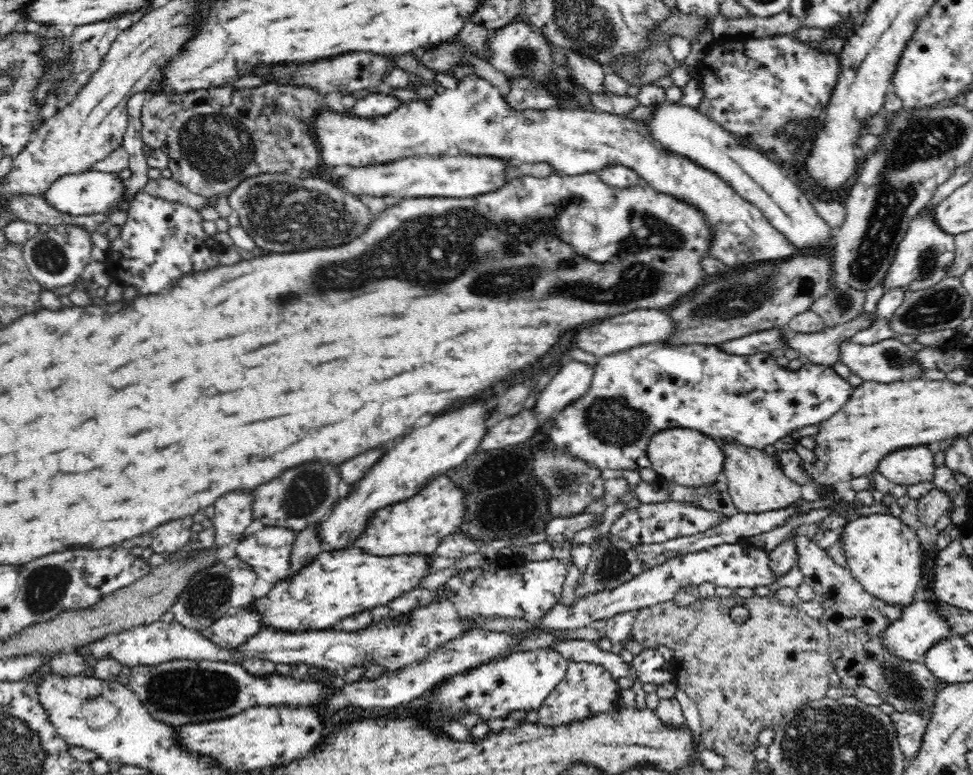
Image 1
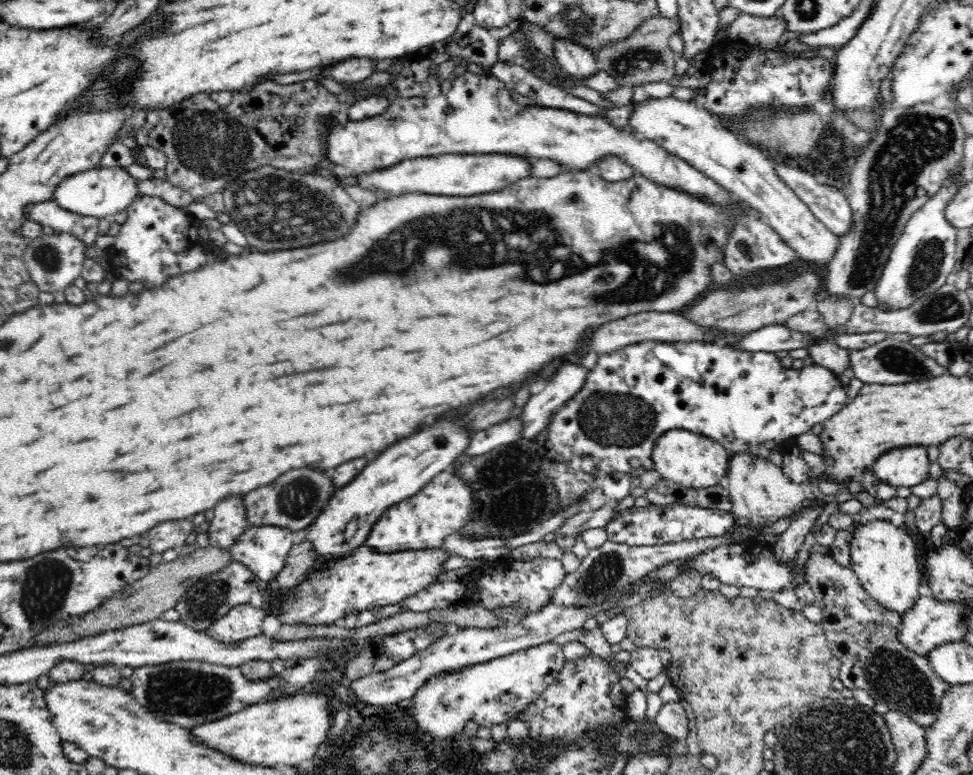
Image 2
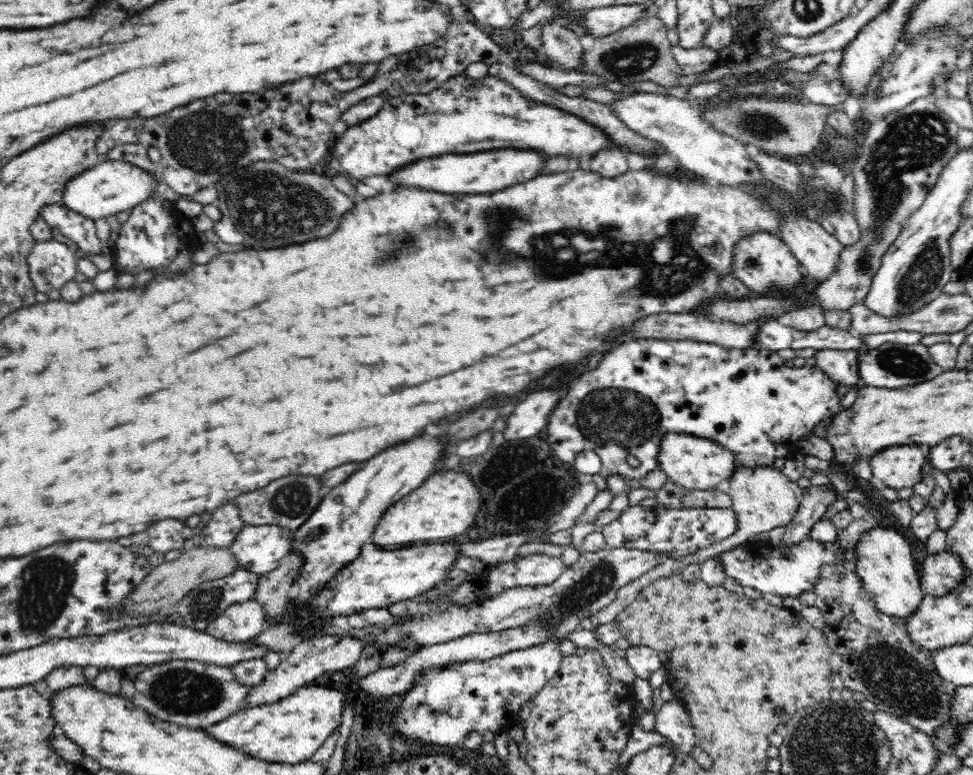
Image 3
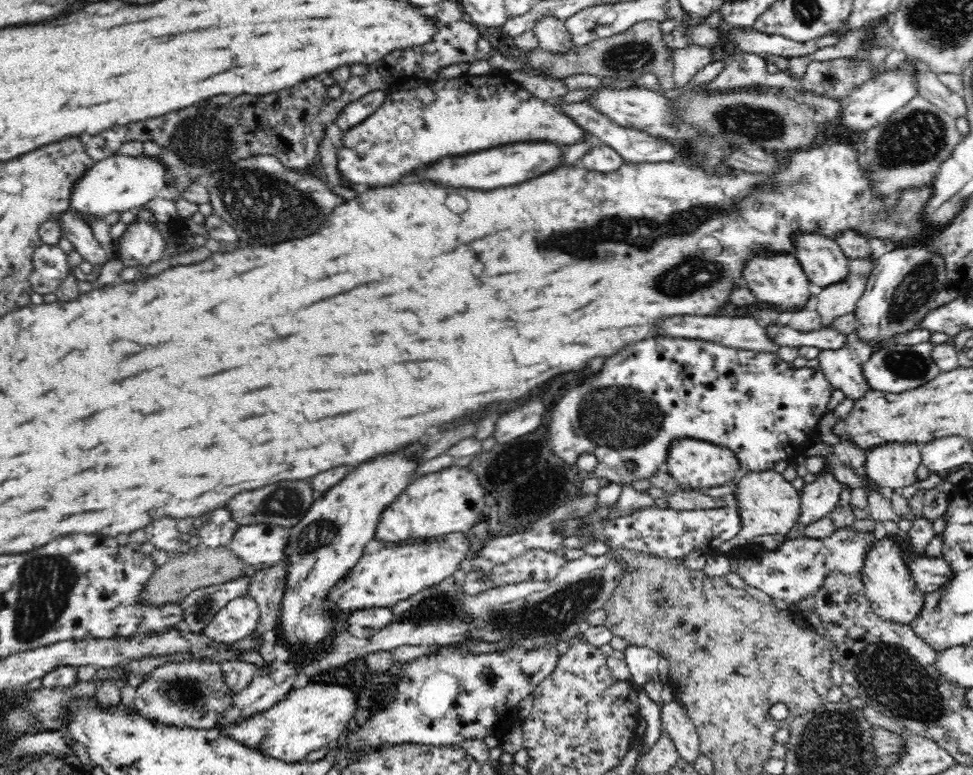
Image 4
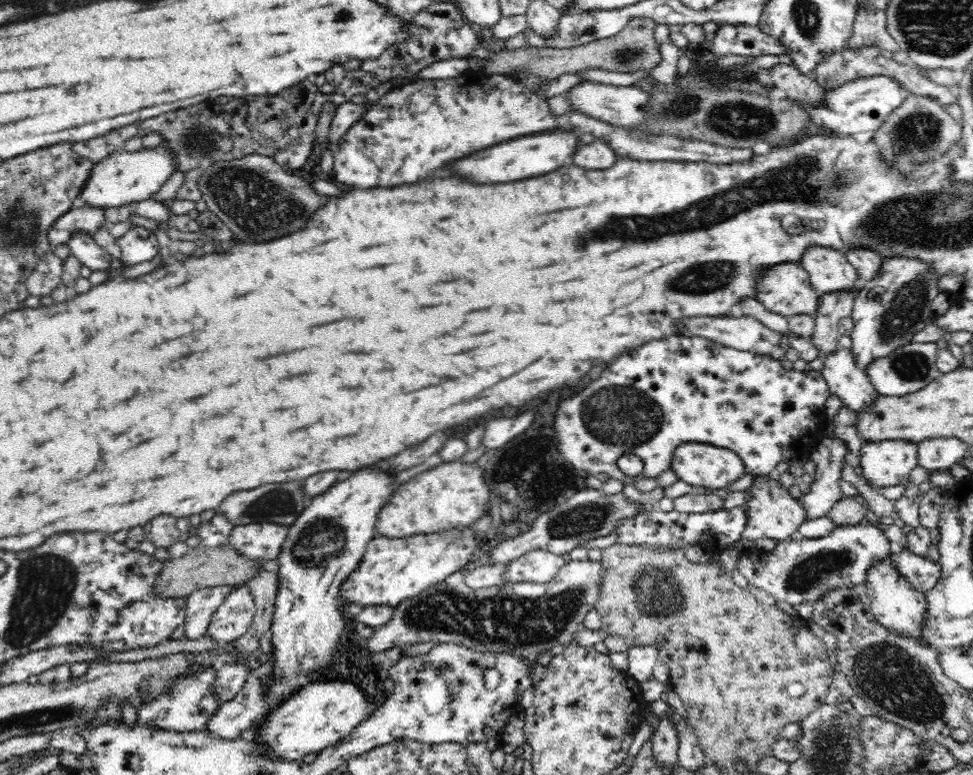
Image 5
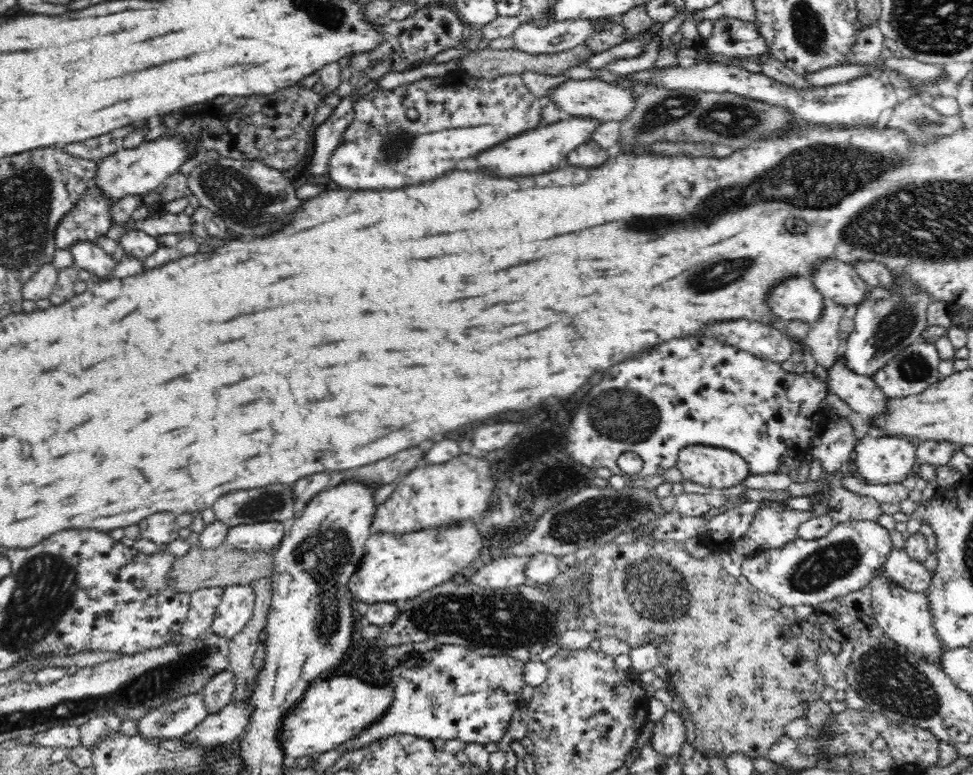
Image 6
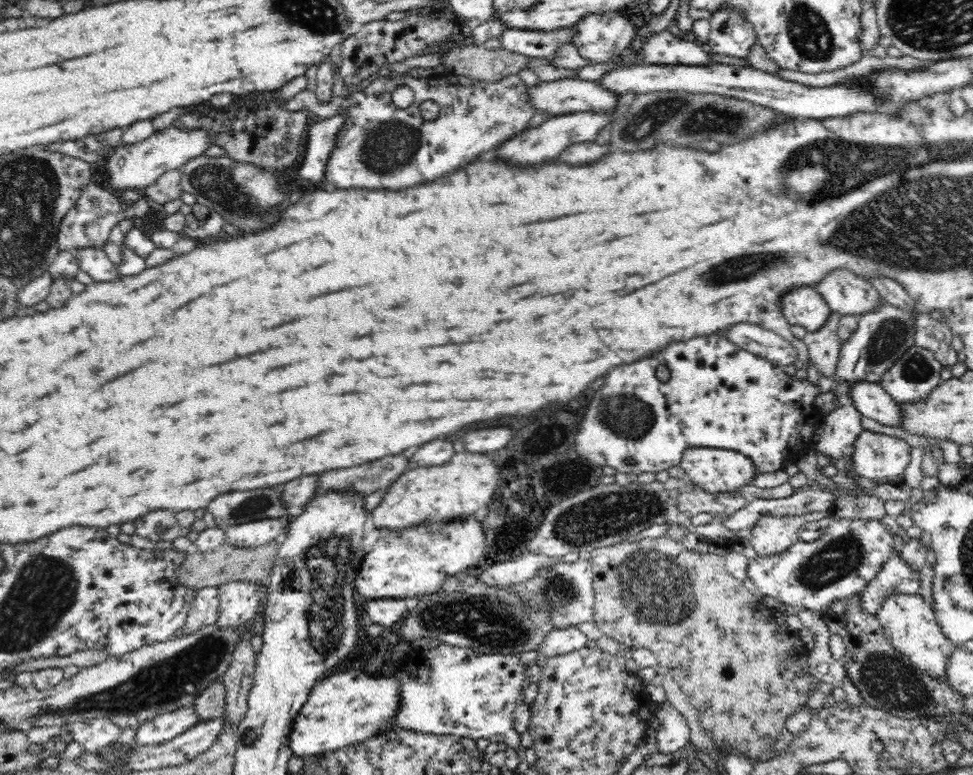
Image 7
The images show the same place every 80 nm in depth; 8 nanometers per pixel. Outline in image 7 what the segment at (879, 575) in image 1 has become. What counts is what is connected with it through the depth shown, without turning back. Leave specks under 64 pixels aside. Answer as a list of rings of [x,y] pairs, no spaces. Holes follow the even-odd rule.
[[[920,593],[890,595],[876,615],[886,640],[908,658],[913,667],[926,672],[932,679],[947,680],[948,662],[956,646],[942,632],[933,605],[926,603]]]

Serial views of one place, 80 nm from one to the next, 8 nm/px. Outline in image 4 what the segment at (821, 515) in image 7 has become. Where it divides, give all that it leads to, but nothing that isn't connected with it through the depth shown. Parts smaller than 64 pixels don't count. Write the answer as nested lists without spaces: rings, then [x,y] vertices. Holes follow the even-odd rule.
[[[768,469],[764,472],[744,472],[736,479],[738,485],[735,495],[736,507],[740,512],[742,524],[739,533],[719,546],[719,551],[724,554],[733,553],[740,547],[752,541],[755,536],[764,534],[787,534],[796,526],[802,514],[801,495],[794,488],[793,483],[786,481],[783,475]]]

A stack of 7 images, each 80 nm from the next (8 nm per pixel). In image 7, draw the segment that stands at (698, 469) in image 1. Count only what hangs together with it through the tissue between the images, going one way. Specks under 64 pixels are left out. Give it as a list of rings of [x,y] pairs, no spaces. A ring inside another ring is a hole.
[[[692,448],[684,452],[681,466],[685,470],[685,479],[696,486],[714,495],[736,494],[736,491],[747,484],[754,482],[758,474],[757,468],[748,456],[740,452],[725,451],[720,448]]]

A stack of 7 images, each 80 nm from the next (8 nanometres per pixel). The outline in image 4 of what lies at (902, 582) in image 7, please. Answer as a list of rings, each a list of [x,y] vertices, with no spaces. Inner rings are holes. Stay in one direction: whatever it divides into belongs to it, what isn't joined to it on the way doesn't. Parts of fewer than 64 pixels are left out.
[[[910,554],[904,557],[908,571],[916,586],[925,594],[934,592],[952,578],[948,561],[942,557],[927,557],[925,554]]]

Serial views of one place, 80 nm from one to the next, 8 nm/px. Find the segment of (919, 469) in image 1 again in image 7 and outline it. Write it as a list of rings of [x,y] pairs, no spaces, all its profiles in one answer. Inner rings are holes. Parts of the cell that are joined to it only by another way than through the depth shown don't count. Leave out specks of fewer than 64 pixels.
[[[867,429],[854,442],[854,470],[858,478],[884,484],[902,479],[911,447],[904,440]]]

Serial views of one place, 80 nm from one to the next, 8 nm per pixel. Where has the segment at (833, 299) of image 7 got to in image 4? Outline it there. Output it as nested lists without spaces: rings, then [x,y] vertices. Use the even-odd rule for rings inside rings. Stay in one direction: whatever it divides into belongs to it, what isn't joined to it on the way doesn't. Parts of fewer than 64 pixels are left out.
[[[804,233],[795,240],[796,258],[814,290],[842,282],[848,276],[848,258],[834,239]]]

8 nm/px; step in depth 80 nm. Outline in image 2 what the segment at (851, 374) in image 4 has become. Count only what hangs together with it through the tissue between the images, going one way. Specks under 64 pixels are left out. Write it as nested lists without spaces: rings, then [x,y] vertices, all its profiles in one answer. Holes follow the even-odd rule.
[[[820,341],[809,346],[809,356],[814,364],[830,370],[838,378],[851,368],[850,355],[849,350],[830,341]]]

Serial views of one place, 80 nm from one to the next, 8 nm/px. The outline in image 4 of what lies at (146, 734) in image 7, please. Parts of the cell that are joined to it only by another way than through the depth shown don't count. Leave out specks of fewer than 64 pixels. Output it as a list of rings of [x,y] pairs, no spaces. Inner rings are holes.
[[[208,660],[171,662],[156,667],[145,681],[138,683],[135,710],[142,717],[164,725],[210,730],[232,702],[223,676],[219,663]]]

